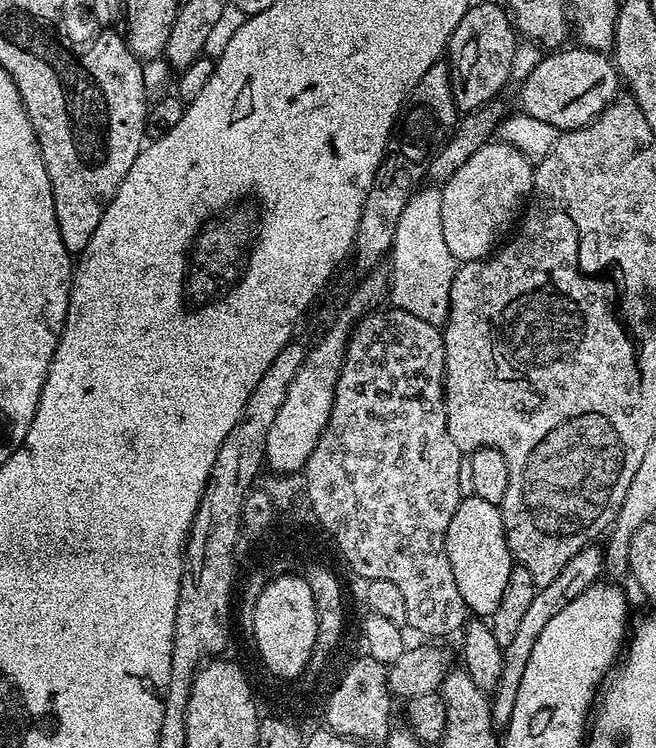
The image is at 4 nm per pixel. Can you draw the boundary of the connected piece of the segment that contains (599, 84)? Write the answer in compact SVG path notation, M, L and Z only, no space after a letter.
M579 46L561 47L559 50L549 51L544 54L537 68L519 81L520 106L519 111L530 118L538 118L554 128L557 133L572 132L575 128L584 128L599 114L602 109L607 108L616 99L622 88L622 81L616 71L616 65L603 52L595 52L589 48Z

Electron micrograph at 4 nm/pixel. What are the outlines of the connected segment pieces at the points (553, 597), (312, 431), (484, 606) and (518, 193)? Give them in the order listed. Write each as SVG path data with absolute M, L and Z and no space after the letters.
M593 542L582 550L578 550L578 554L574 554L574 558L570 558L570 562L566 562L566 566L562 566L558 578L554 578L554 582L550 582L550 586L537 591L534 602L530 602L530 606L526 609L526 615L523 616L510 646L503 648L502 678L498 680L496 691L490 696L492 721L498 726L506 726L510 722L510 714L514 714L514 702L518 702L518 685L522 682L522 673L526 670L526 662L530 662L534 642L538 642L538 634L542 634L546 622L550 622L550 618L554 618L554 614L558 614L558 610L562 610L562 606L566 606L574 598L578 598L578 594L582 594L589 586L601 579L603 567L604 553L601 545Z
M373 270L360 278L358 286L353 290L344 304L342 312L322 338L305 353L302 366L290 382L284 402L278 408L270 431L266 436L264 451L265 465L269 471L277 475L299 473L308 461L322 430L329 420L333 406L333 395L336 393L337 378L340 373L348 339L351 331L361 317L375 311L387 297L387 275L380 270Z
M477 496L463 497L446 530L446 558L450 558L454 582L458 582L462 602L466 602L469 613L480 618L491 618L494 610L498 610L498 602L502 602L506 582L510 582L510 570L514 566L512 551L506 542L500 505Z
M489 142L483 144L462 166L458 166L449 180L444 181L440 188L442 234L457 262L491 256L497 245L509 235L510 229L517 223L518 213L532 195L533 171L533 161L514 145Z

